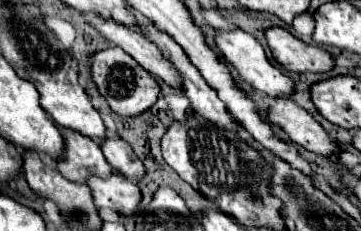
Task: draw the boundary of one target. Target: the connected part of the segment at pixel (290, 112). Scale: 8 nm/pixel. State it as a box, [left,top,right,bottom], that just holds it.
[266,97,342,157]

